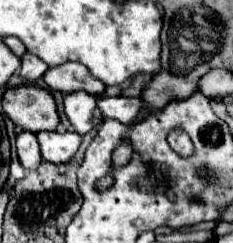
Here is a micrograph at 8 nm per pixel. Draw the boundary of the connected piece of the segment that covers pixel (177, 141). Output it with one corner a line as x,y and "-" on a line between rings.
182,128
170,130
170,134
168,134
168,144
170,144
170,148
172,148
176,154
180,154
180,156
190,156
190,154
194,154
192,140
190,140
190,136
188,136

